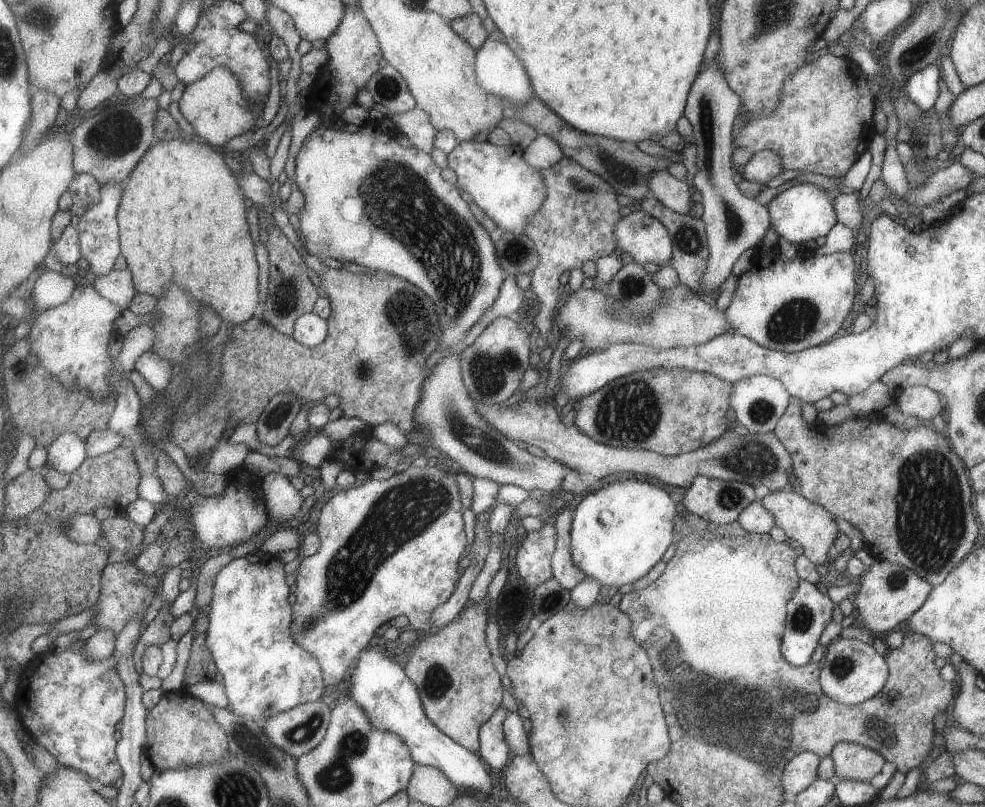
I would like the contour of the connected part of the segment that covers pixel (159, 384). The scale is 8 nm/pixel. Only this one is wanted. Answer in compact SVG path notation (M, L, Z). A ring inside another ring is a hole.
M153 350L144 352L136 360L134 368L157 392L168 391L175 376L174 365Z

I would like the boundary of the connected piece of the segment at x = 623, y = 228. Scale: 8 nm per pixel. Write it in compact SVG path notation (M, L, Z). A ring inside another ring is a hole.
M639 207L618 220L614 239L620 254L641 266L646 262L666 264L673 254L669 231Z

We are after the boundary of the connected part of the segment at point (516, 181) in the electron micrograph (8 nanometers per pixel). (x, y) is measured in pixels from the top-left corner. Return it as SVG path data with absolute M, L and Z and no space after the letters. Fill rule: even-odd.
M489 139L483 142L461 141L459 146L447 155L448 166L457 176L457 185L466 191L498 224L500 233L525 235L535 213L544 205L548 188L539 169L532 167L524 157L524 149L518 148L515 141L511 145L499 146Z

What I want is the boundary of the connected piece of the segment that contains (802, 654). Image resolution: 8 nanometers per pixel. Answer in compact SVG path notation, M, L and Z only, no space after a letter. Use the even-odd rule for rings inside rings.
M799 580L795 594L786 605L785 632L781 638L781 653L787 663L801 666L809 662L809 656L813 654L817 646L817 638L831 618L831 610L833 610L833 604L829 597L824 593L821 594L813 583L809 584L807 581Z

